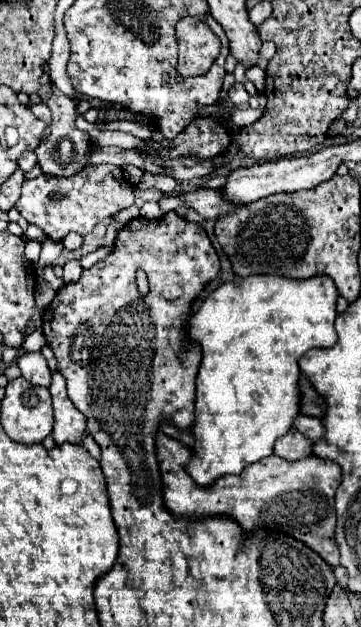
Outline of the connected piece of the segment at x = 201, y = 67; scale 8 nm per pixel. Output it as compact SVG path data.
M185 17L177 23L179 41L179 75L196 77L209 71L221 51L221 41L207 23Z

